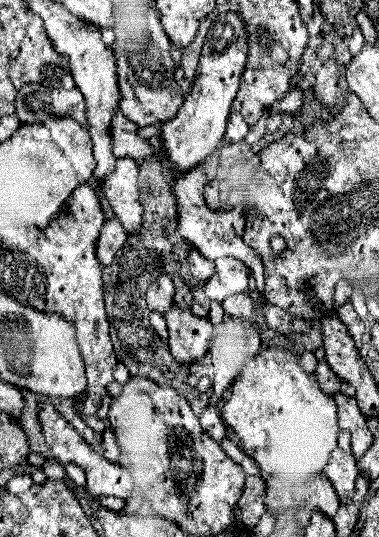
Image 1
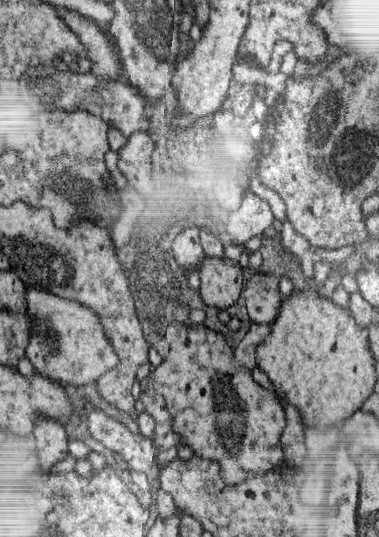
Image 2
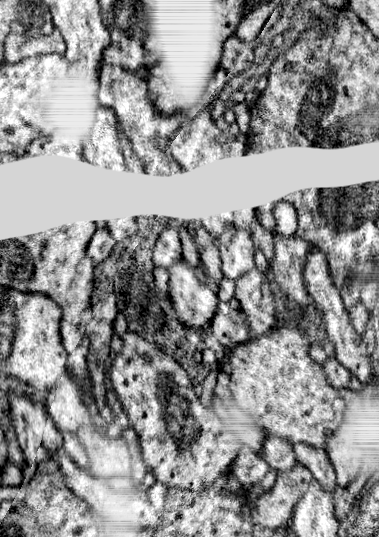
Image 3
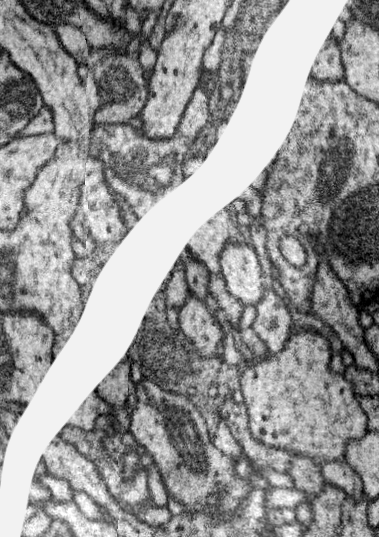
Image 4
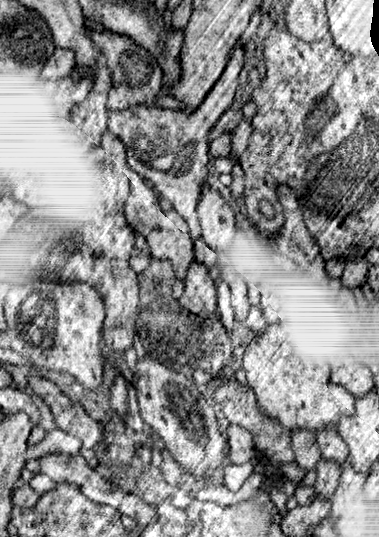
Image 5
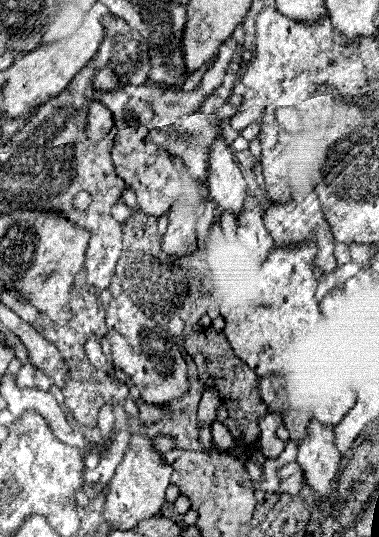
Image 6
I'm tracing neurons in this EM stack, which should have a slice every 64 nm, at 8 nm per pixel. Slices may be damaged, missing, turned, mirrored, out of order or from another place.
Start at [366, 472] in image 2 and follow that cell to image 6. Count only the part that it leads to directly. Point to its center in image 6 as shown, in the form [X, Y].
[318, 457]

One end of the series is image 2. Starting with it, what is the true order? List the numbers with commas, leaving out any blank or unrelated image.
2, 1, 3, 4, 5, 6

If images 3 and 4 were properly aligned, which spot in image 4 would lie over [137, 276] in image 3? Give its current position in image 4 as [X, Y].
[150, 333]

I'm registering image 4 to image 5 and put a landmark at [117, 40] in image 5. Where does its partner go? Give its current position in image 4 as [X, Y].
[104, 66]

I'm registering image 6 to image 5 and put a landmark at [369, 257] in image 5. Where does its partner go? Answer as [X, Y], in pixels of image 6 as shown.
[378, 245]

